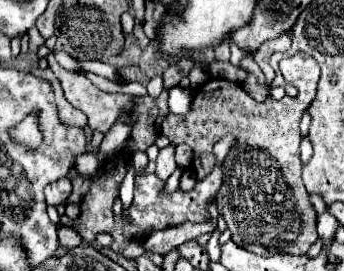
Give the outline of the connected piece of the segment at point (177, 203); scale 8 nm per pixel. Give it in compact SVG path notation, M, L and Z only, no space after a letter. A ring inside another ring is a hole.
M223 137L221 141L217 141L215 145L215 157L217 157L217 165L215 169L211 171L211 175L207 175L203 181L199 181L195 185L195 189L191 191L181 191L177 189L175 193L171 195L163 195L163 181L155 175L155 173L149 173L149 175L139 175L135 177L135 199L133 199L133 205L129 209L129 217L133 221L133 225L129 221L125 221L125 235L127 237L133 237L135 233L141 233L141 235L151 235L153 231L157 229L165 229L165 227L171 227L171 225L179 225L179 223L185 223L185 221L195 221L195 223L201 223L201 221L207 221L209 219L209 213L207 213L207 203L209 199L213 199L221 187L221 181L223 181L223 171L221 171L221 163L225 159L225 155L229 153L231 145L233 145L233 137Z

